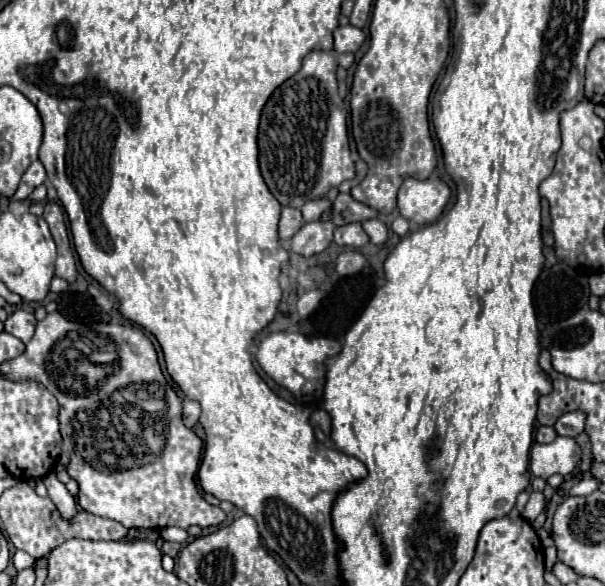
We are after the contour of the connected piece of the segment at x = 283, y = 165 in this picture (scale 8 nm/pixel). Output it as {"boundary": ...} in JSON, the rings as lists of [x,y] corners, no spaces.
{"boundary":[[[310,52],[304,58],[304,68],[300,68],[292,78],[288,78],[266,102],[262,110],[260,130],[258,130],[258,150],[260,150],[260,170],[264,182],[272,196],[282,206],[302,208],[306,200],[326,194],[332,186],[340,186],[344,180],[356,176],[354,162],[350,158],[348,128],[346,128],[346,108],[338,96],[336,86],[336,60],[330,52]]]}

